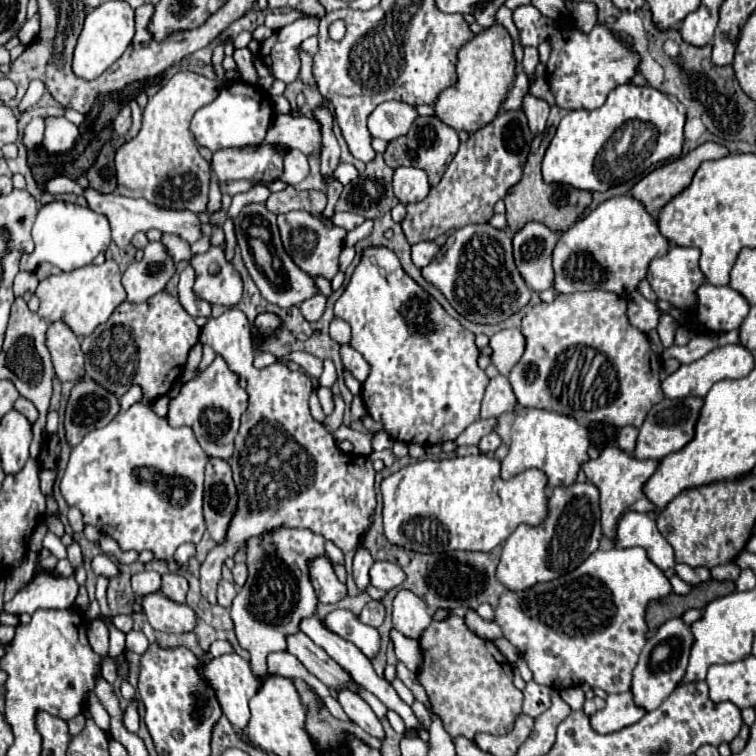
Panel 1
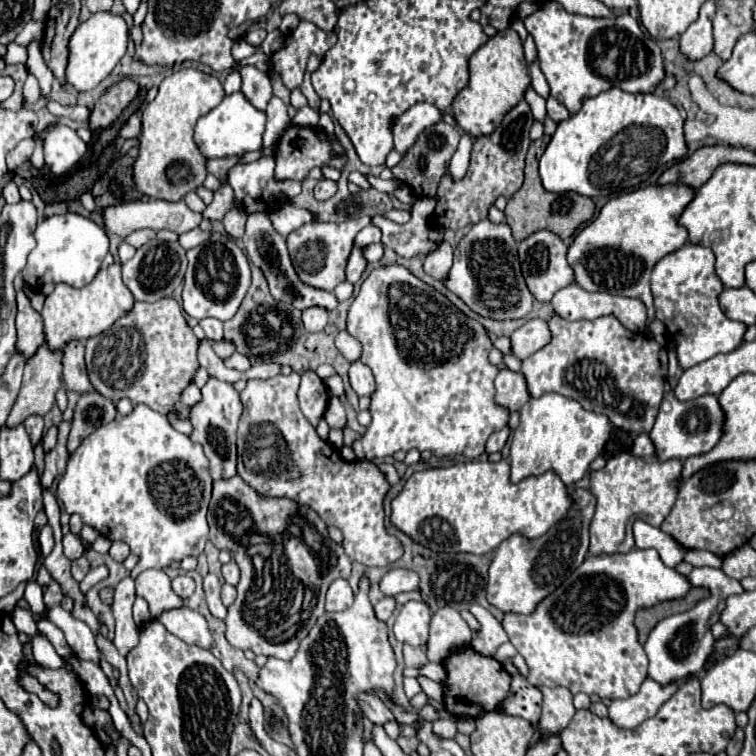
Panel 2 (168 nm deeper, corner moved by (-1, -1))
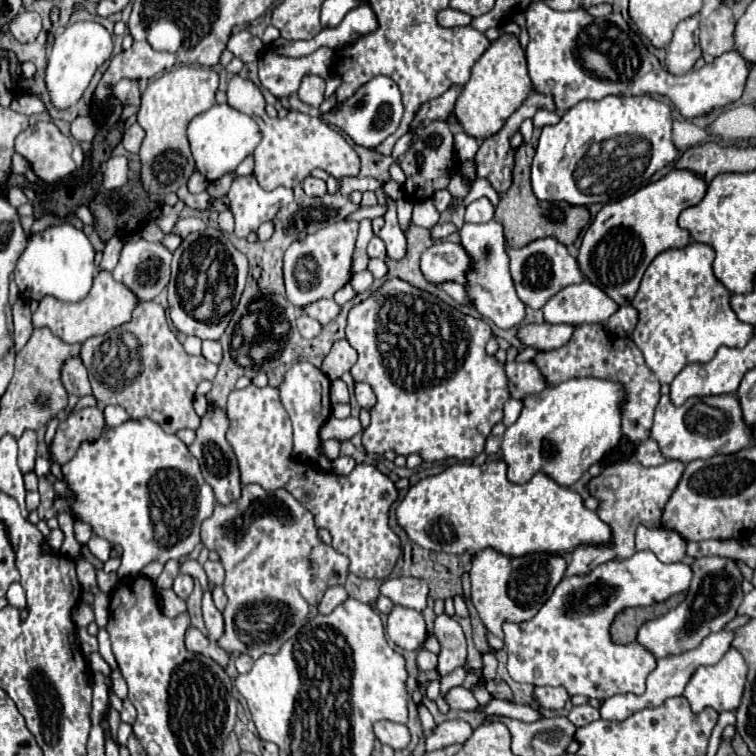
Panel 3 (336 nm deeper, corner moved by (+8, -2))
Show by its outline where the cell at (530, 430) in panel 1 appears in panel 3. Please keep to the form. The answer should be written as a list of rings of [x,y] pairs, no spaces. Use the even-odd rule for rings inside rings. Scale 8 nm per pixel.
[[[574,378],[546,392],[524,398],[518,420],[506,428],[502,456],[508,464],[508,480],[528,482],[536,472],[544,472],[560,486],[572,486],[592,464],[598,464],[622,438],[622,408],[626,390],[620,382],[598,378]]]

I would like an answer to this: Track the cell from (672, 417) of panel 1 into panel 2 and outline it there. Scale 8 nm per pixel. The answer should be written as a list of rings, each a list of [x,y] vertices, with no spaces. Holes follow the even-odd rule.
[[[669,393],[661,401],[661,407],[649,437],[655,445],[657,461],[687,459],[693,455],[707,453],[719,441],[721,427],[723,427],[723,411],[719,411],[719,403],[715,395],[703,395],[691,401],[679,401],[679,399],[673,399],[673,393]]]

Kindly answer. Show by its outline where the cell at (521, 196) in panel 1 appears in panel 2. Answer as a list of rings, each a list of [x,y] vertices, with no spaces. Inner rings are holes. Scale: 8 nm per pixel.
[[[543,135],[541,139],[531,143],[529,153],[527,153],[527,165],[525,165],[525,183],[507,203],[505,217],[507,217],[507,225],[513,231],[515,241],[523,241],[527,235],[531,235],[539,229],[547,229],[547,231],[559,235],[561,239],[569,239],[575,233],[575,229],[581,223],[587,223],[595,213],[595,203],[589,197],[583,197],[579,193],[549,193],[541,185],[539,159],[541,159],[549,139],[551,139],[549,135]]]

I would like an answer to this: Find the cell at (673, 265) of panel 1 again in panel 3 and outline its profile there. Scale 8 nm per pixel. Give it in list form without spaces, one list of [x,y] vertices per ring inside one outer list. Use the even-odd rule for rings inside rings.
[[[690,242],[686,248],[664,250],[652,260],[648,270],[644,272],[640,288],[632,300],[632,306],[638,310],[638,324],[634,328],[632,340],[642,350],[646,366],[656,374],[660,384],[670,384],[676,378],[676,374],[688,364],[710,362],[720,346],[744,348],[754,336],[754,326],[740,322],[734,314],[730,306],[732,292],[714,276],[712,262],[714,250],[708,244]]]

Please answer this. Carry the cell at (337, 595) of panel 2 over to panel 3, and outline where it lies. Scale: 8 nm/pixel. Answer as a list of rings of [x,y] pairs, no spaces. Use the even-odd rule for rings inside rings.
[[[330,586],[324,594],[324,598],[318,604],[320,614],[330,614],[336,606],[340,606],[348,598],[348,592],[342,586]]]

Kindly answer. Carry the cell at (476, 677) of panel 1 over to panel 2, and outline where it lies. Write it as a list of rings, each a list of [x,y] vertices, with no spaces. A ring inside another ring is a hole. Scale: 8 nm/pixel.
[[[457,647],[443,659],[443,669],[447,673],[443,705],[457,719],[477,719],[483,713],[499,711],[505,697],[511,693],[511,675],[503,665],[487,655],[477,653],[473,647]]]

